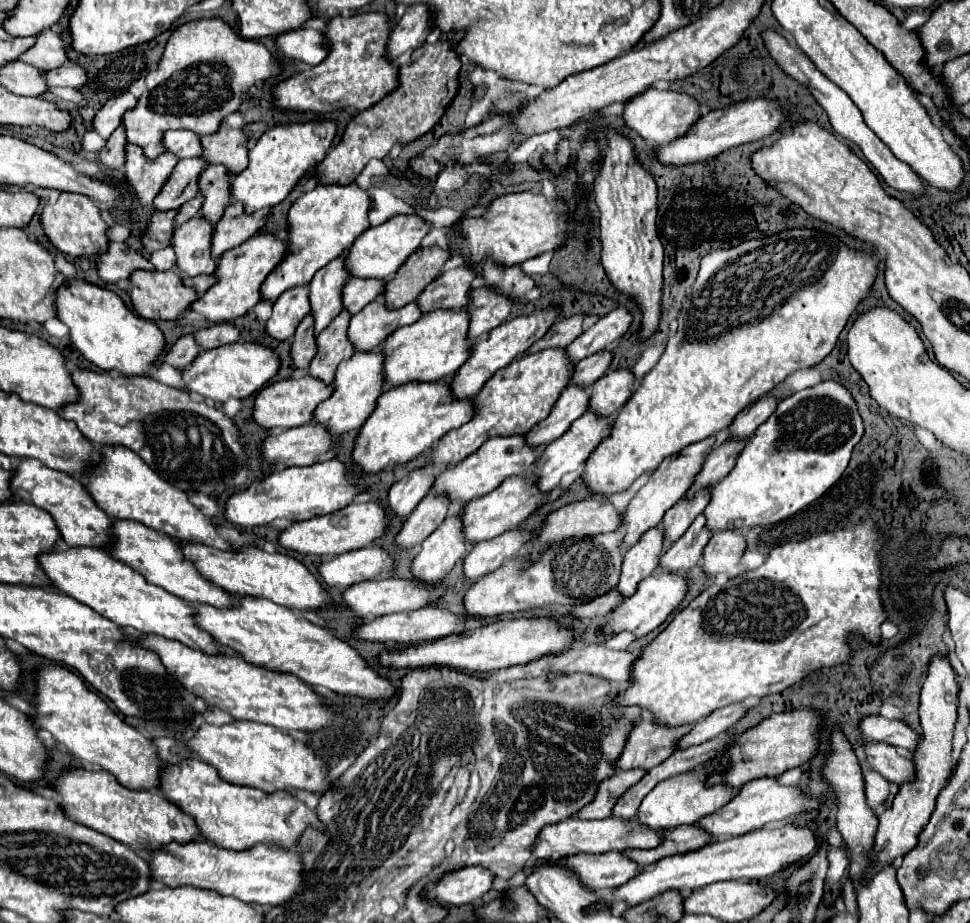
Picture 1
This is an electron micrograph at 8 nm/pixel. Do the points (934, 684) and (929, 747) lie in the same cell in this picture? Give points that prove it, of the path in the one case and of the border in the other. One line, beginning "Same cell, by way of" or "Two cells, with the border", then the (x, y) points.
Same cell, by way of (927, 723), (936, 745)

